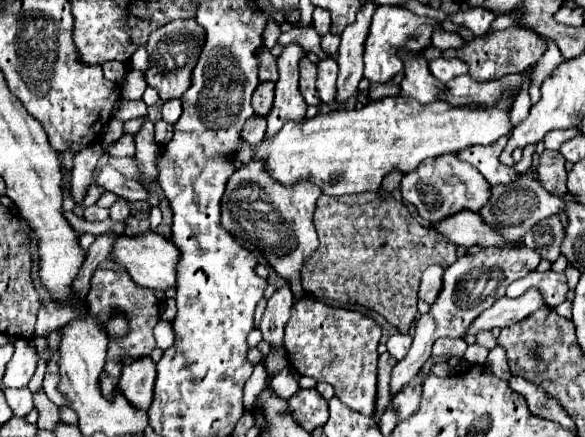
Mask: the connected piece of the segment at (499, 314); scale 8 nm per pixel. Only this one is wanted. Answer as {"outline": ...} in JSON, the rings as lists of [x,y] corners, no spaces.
{"outline":[[[528,290],[524,296],[518,296],[514,300],[510,298],[498,298],[494,302],[492,308],[484,310],[484,314],[480,314],[468,328],[468,334],[478,334],[482,330],[492,330],[492,328],[506,328],[512,326],[520,320],[524,320],[528,314],[532,314],[534,310],[544,308],[544,296],[538,290]]]}

